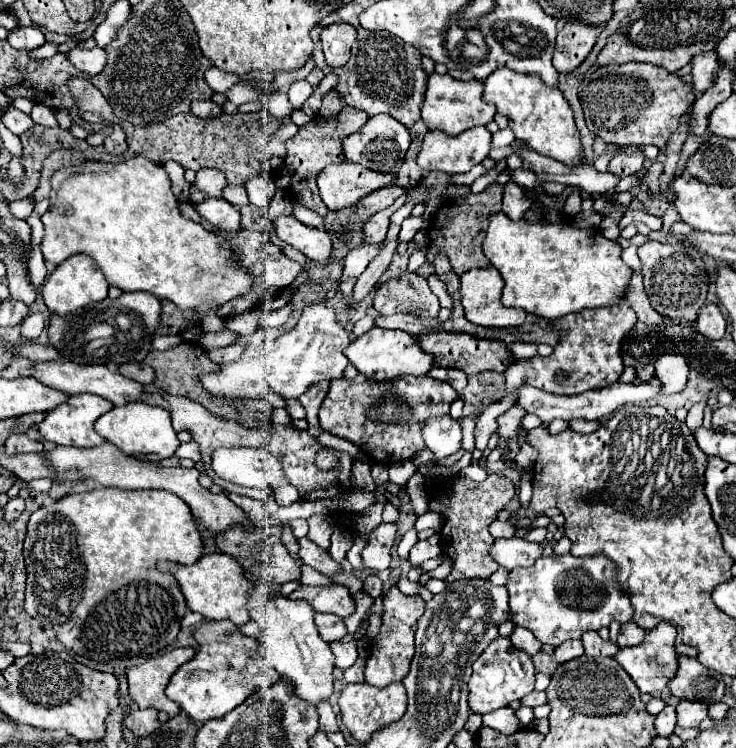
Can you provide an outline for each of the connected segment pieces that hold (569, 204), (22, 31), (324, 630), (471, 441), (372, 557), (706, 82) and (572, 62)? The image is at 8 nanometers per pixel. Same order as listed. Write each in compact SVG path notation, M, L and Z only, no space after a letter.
M575 187L575 191L567 197L563 211L565 211L569 217L571 217L571 215L577 215L577 213L581 211L581 191L579 191L579 187Z
M15 27L13 31L9 31L7 41L15 49L33 51L45 43L45 35L41 33L39 27Z
M315 613L315 625L319 629L319 635L323 641L337 641L347 635L347 627L343 619L329 613Z
M467 417L461 421L461 427L463 427L463 449L465 451L475 451L475 419L477 417Z
M381 523L367 535L367 547L361 551L363 567L373 571L383 571L389 567L395 531L395 523Z
M695 55L695 59L691 61L693 63L693 87L703 93L707 91L715 79L717 79L717 73L719 73L719 63L715 59L715 55Z
M567 21L557 33L557 45L553 53L553 65L559 73L575 71L597 41L597 29L579 21Z

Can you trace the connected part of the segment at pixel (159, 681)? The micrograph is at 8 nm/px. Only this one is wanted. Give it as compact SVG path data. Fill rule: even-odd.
M181 647L167 651L163 655L149 657L143 665L129 667L127 669L127 681L129 681L129 695L131 699L143 709L153 707L157 711L165 711L169 717L179 713L179 705L167 699L165 687L171 679L171 675L177 671L179 665L187 663L195 657L195 649Z

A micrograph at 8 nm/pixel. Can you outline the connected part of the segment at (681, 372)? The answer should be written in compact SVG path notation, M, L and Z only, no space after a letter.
M663 355L657 363L657 379L661 381L663 395L673 395L685 389L687 385L687 361L679 355Z

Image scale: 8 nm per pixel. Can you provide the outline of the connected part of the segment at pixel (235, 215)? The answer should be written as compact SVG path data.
M205 199L205 201L197 203L195 209L203 219L211 221L217 229L223 229L223 231L241 229L239 209L225 199Z

